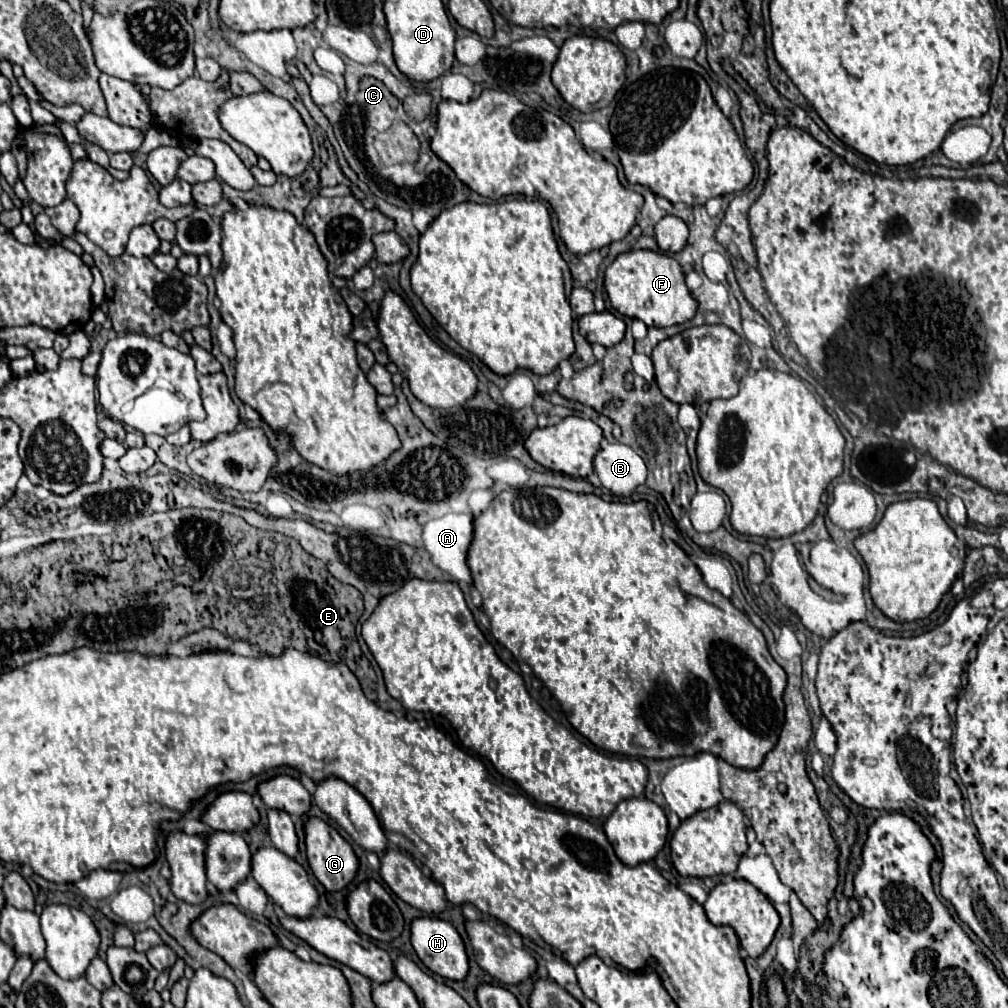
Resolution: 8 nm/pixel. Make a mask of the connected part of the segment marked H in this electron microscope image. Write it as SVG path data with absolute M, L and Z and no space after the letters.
M418 918L412 922L412 946L418 954L418 958L426 964L426 968L442 978L462 982L468 976L468 954L464 940L456 932L456 928L450 922L438 920L438 918Z

